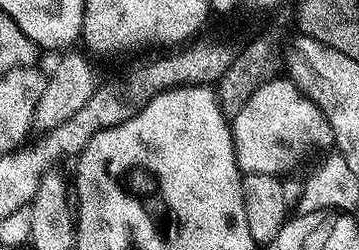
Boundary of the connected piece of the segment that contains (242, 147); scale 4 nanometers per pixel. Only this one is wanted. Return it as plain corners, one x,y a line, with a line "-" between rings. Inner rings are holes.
288,78
267,80
238,114
231,117
236,165
244,174
280,176
288,172
307,152
333,147
332,127
323,110

